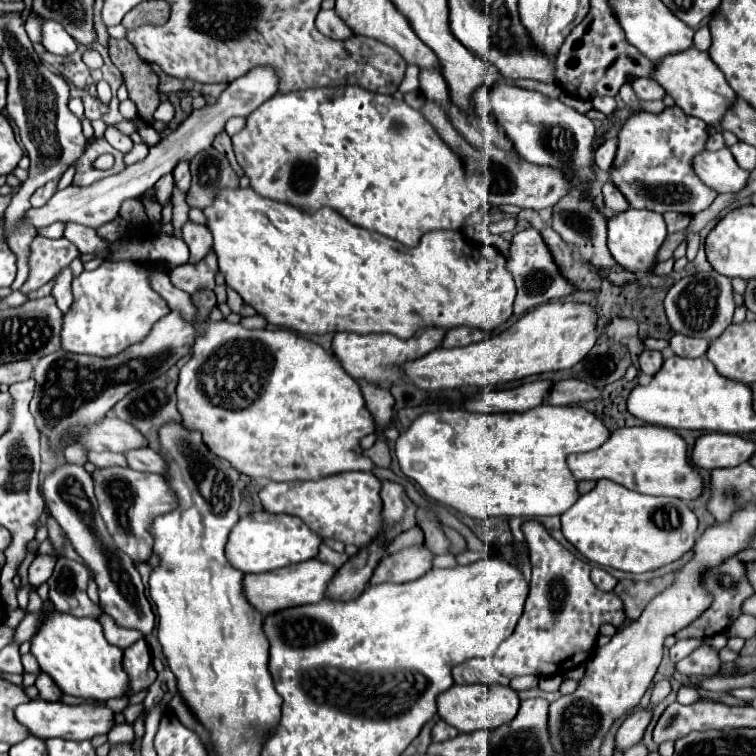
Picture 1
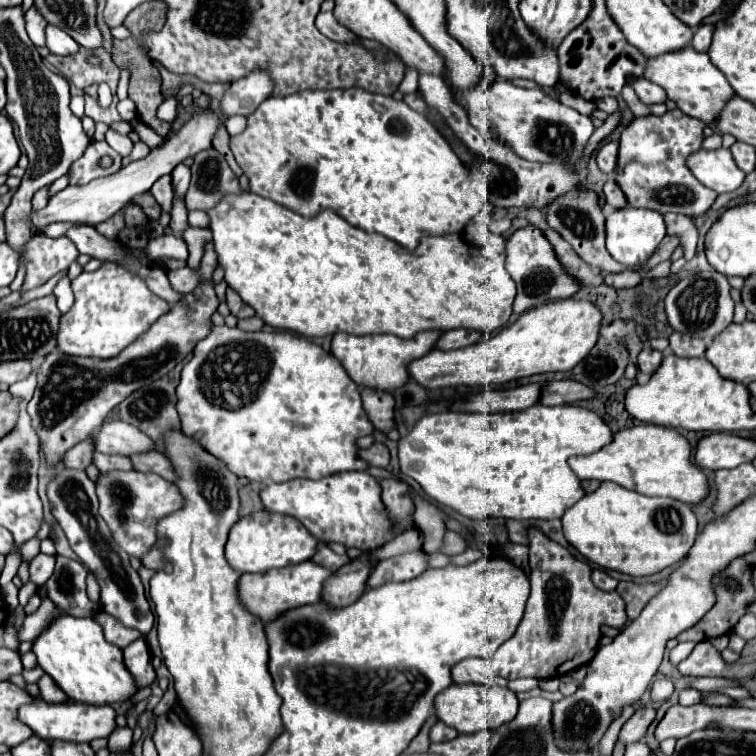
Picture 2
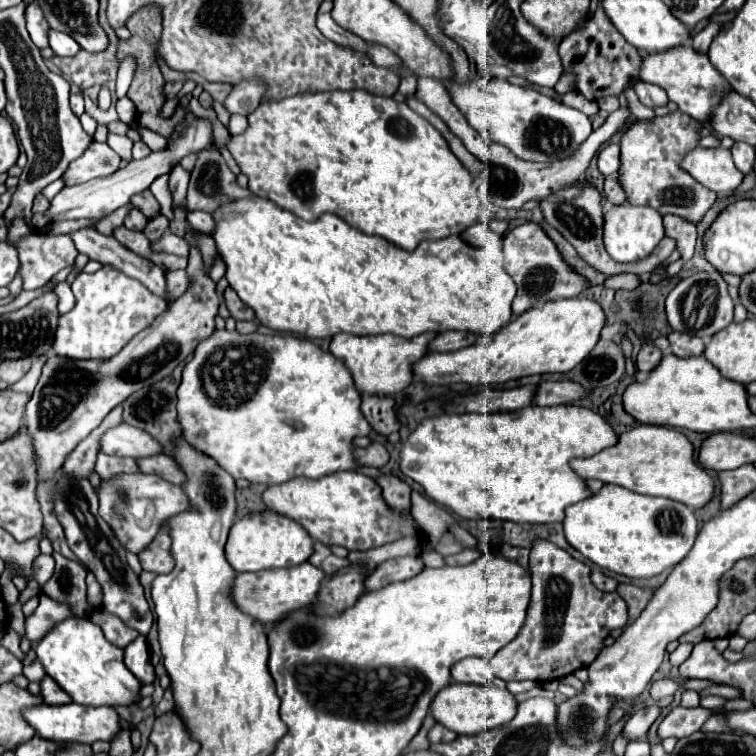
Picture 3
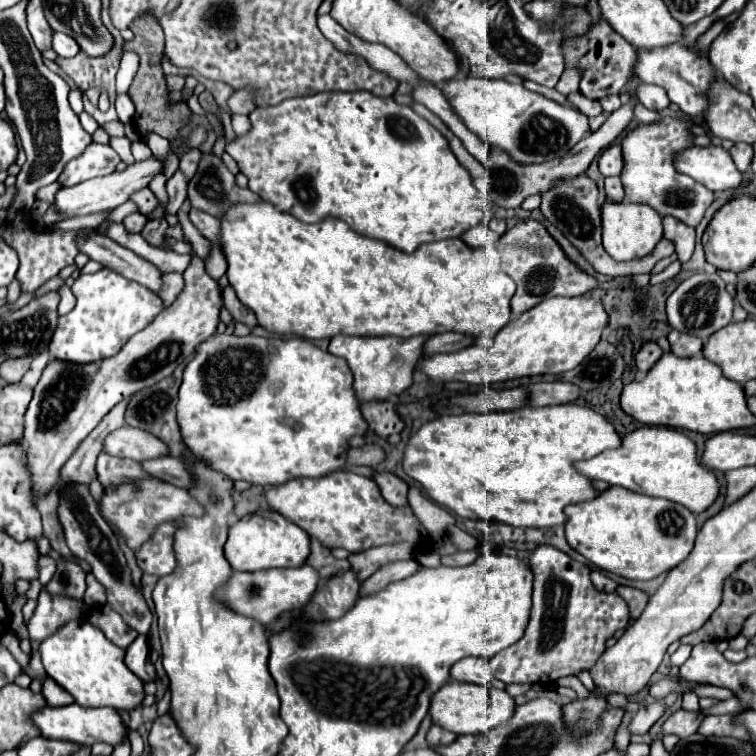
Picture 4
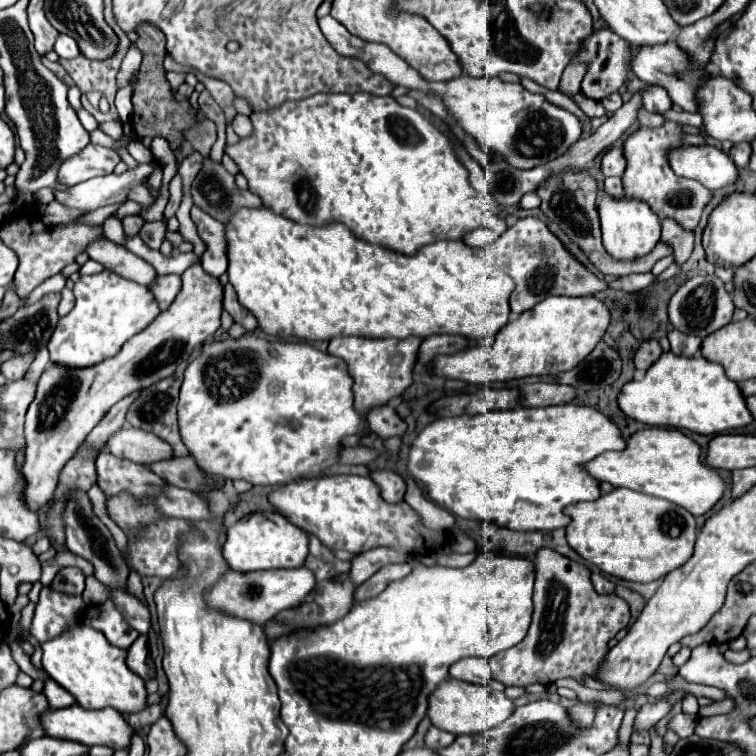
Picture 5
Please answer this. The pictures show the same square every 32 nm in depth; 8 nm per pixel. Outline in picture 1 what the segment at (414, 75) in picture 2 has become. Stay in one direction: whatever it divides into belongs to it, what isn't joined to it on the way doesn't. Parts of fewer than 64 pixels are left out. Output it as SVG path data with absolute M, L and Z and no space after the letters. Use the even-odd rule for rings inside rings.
M408 64L408 68L406 68L406 76L404 76L404 80L402 80L402 84L400 84L400 92L414 92L414 90L418 90L418 74L420 74L420 68L416 66L416 64Z

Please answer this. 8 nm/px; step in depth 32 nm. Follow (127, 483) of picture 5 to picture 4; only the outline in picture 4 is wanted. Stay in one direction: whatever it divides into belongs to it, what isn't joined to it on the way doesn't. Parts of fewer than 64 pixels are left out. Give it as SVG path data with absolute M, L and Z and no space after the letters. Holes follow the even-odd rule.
M100 452L100 456L98 456L96 474L98 474L98 480L102 482L102 486L122 482L124 478L148 476L148 474L144 474L144 470L138 462L128 460L128 458L114 458L114 456L108 456L106 452Z

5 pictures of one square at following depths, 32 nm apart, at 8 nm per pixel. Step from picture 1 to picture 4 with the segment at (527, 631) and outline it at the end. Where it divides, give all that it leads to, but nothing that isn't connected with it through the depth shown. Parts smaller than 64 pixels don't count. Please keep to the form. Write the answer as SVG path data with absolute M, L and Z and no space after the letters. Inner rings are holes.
M538 544L530 554L530 568L534 572L532 610L524 636L490 658L494 676L504 684L532 682L552 684L562 676L590 670L606 648L606 640L628 624L628 606L616 594L604 594L590 582L590 568L566 556L566 552Z

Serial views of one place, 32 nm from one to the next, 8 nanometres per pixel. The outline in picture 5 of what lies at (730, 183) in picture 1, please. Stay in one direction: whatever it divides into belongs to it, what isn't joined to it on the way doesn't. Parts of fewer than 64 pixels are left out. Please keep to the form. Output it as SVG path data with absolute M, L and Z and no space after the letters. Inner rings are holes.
M684 146L670 152L672 170L678 176L698 180L708 190L738 182L738 168L730 156L714 146Z

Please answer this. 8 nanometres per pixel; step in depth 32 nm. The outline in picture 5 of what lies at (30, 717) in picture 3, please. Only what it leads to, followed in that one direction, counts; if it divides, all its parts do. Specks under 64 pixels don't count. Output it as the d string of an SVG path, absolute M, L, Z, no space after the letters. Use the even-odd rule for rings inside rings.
M74 704L68 708L60 708L60 710L46 710L42 716L38 716L40 726L44 728L46 736L50 738L60 738L60 740L72 740L72 742L80 742L84 746L94 746L94 744L106 744L110 748L126 748L130 744L130 734L132 728L124 722L122 714L112 710L112 708L104 708L104 710L84 710L82 706Z

